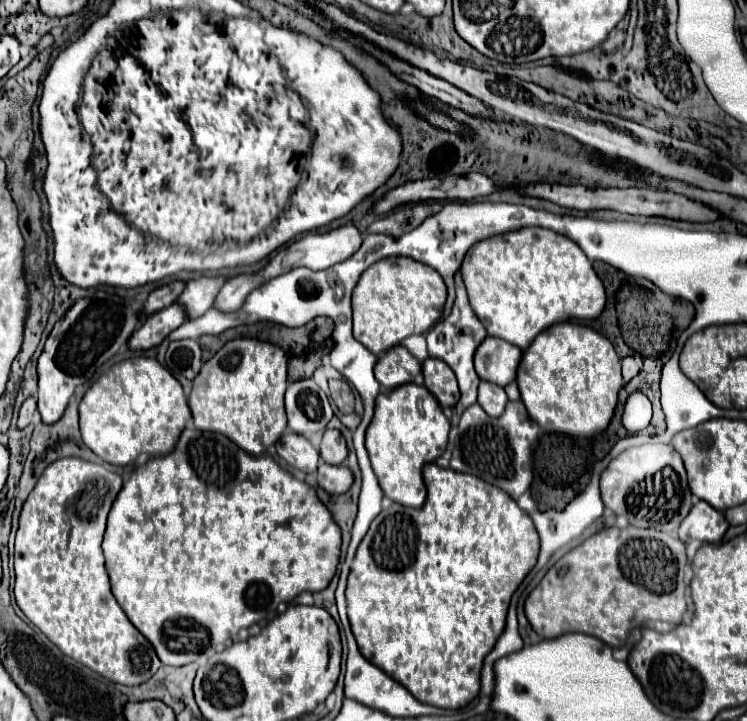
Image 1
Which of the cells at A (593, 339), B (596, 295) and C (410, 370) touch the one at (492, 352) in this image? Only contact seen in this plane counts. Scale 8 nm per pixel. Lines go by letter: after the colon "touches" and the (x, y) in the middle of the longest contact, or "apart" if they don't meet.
A: touches (519, 362)
B: touches (506, 340)
C: apart

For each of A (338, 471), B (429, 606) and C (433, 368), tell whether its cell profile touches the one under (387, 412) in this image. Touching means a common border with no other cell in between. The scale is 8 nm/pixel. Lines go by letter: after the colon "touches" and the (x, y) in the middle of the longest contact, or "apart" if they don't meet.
A: apart
B: touches (425, 488)
C: touches (433, 395)

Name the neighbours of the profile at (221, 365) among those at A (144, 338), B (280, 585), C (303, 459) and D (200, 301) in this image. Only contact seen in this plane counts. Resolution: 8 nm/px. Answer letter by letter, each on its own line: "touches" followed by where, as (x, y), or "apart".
A: apart
B: touches (229, 439)
C: touches (280, 436)
D: apart

